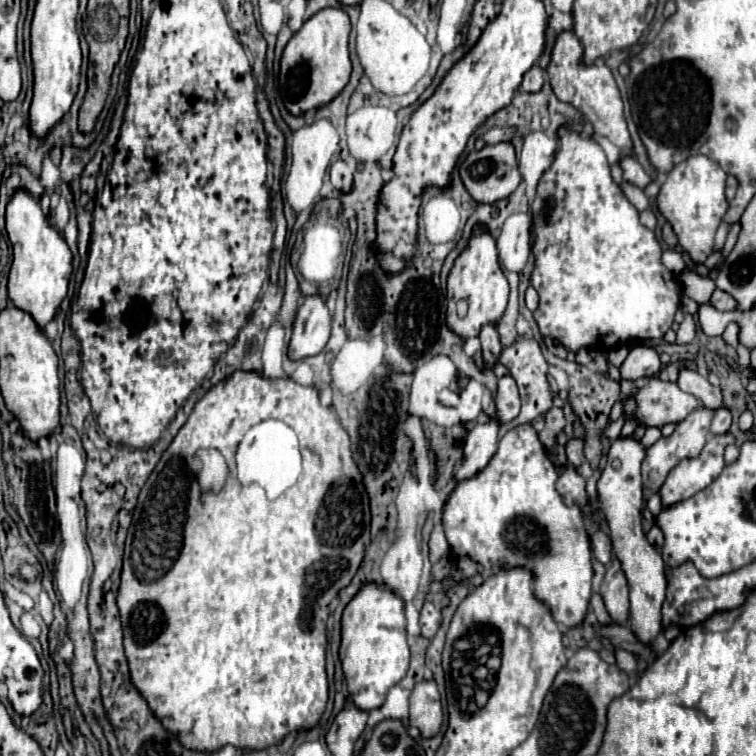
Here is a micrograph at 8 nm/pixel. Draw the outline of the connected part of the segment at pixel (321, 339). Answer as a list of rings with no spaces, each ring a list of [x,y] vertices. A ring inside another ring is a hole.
[[[308,296],[294,318],[292,338],[288,344],[288,358],[302,360],[324,350],[332,328],[332,316],[320,296]]]

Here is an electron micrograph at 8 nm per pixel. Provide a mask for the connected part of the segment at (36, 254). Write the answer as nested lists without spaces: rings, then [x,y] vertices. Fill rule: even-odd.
[[[18,190],[10,204],[6,206],[6,230],[12,242],[12,268],[8,276],[8,298],[14,308],[22,308],[22,312],[30,312],[38,328],[44,326],[54,318],[60,302],[68,292],[70,272],[72,272],[72,252],[64,238],[50,226],[48,218],[44,216],[40,202]]]

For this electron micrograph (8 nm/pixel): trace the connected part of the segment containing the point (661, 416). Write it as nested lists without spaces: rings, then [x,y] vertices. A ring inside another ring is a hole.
[[[656,376],[638,388],[634,400],[636,412],[628,416],[628,420],[634,418],[642,426],[646,424],[646,428],[662,428],[668,422],[682,422],[692,410],[700,406],[700,402],[694,396],[682,392],[678,384],[664,382]]]

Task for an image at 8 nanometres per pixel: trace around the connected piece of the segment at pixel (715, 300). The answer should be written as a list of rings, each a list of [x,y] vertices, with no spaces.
[[[716,288],[714,294],[710,296],[710,306],[714,306],[716,310],[734,310],[736,302],[734,302],[734,298],[730,294]]]

